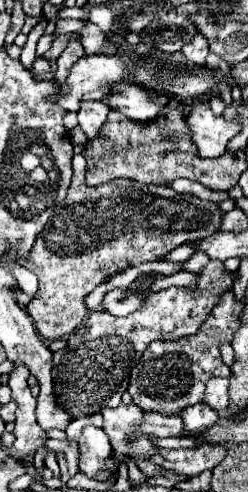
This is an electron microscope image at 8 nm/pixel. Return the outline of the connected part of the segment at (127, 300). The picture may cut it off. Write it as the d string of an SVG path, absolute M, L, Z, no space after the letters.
M114 288L104 294L102 310L112 316L128 316L134 310L138 310L144 304L144 300L146 300L146 296L132 296L132 294L124 296L124 290Z

